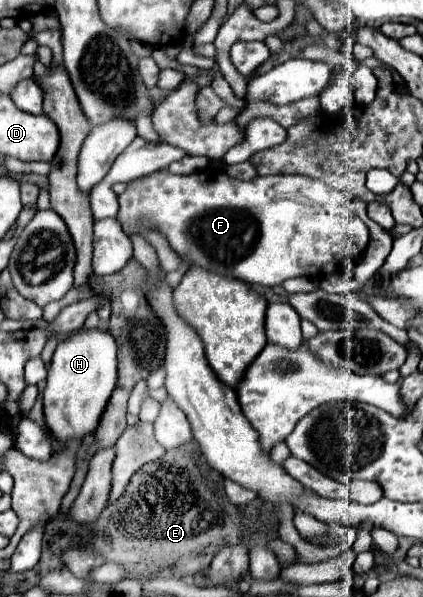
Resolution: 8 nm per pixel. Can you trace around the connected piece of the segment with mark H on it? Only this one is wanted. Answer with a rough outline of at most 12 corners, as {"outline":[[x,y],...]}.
{"outline":[[106,329],[56,347],[44,421],[56,441],[98,429],[116,387]]}

